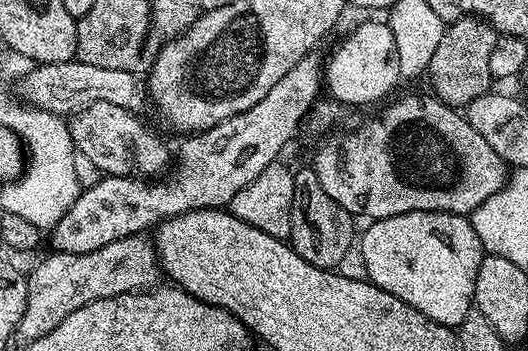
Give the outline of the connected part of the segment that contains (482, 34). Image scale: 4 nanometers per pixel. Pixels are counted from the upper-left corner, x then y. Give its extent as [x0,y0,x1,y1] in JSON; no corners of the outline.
[427,17,498,109]

